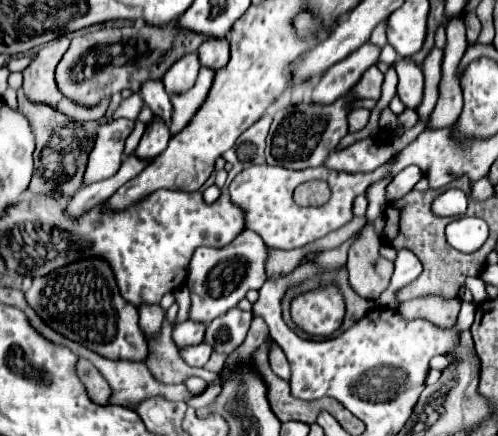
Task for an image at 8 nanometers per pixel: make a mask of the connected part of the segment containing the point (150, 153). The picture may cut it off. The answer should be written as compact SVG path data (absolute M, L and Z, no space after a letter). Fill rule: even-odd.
M153 116L153 120L145 128L145 134L139 142L139 148L133 154L139 158L155 158L167 148L169 138L171 138L171 134L169 134L167 124L159 116Z

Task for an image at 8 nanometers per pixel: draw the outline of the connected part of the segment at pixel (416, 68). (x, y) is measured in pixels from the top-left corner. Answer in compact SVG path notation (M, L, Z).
M399 58L395 64L399 76L399 98L407 108L417 108L423 98L423 72L421 66L415 64L411 58Z

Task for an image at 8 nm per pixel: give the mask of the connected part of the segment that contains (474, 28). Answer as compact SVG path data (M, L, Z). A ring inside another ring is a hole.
M467 12L467 14L463 14L463 20L465 20L465 26L467 26L467 40L475 42L477 36L479 36L479 32L481 32L479 18L475 16L475 12Z

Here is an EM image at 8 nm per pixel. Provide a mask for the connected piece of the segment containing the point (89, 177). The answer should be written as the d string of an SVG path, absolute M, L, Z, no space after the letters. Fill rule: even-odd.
M113 120L105 126L99 126L95 148L87 162L87 172L83 180L85 184L105 180L119 170L119 164L123 160L123 146L133 128L133 120Z

